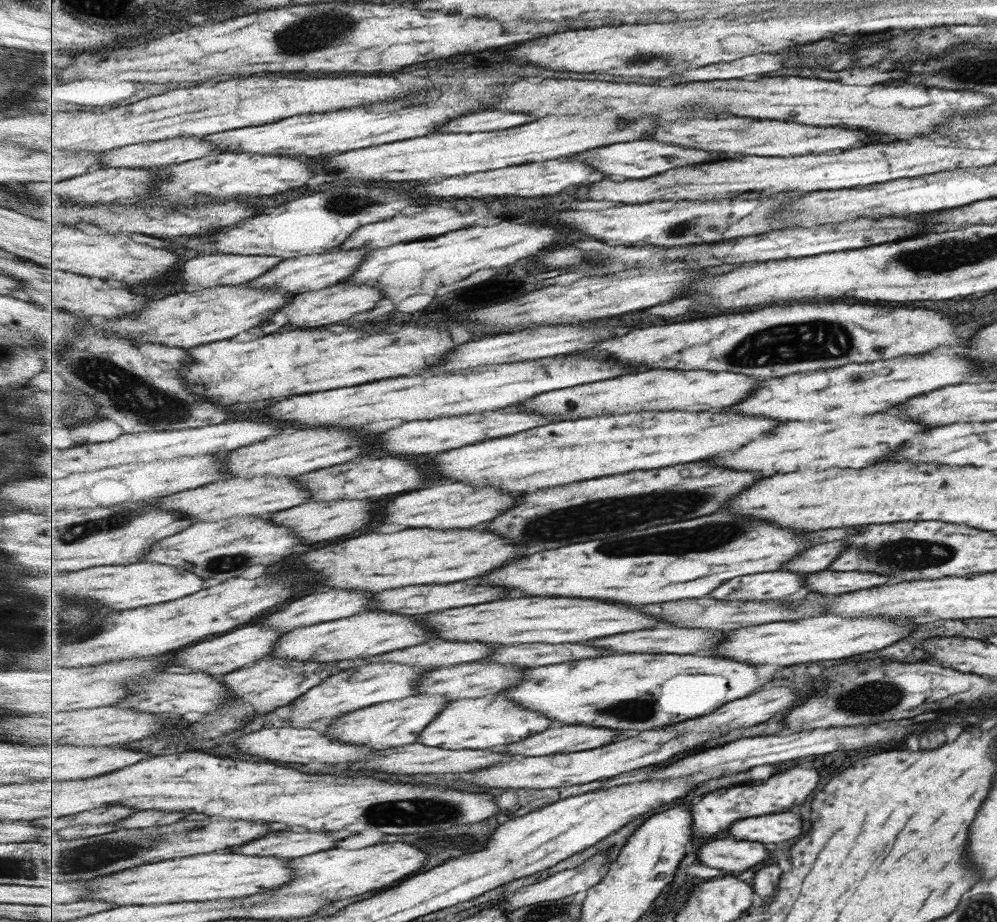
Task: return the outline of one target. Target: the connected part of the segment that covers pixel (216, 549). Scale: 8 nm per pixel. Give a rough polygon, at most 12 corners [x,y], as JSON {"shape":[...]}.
{"shape":[[268,515],[195,522],[147,562],[221,582],[315,550]]}

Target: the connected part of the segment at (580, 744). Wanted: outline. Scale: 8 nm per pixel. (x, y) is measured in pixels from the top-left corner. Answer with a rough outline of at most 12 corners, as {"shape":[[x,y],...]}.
{"shape":[[551,727],[503,752],[545,756],[593,750],[621,730]]}

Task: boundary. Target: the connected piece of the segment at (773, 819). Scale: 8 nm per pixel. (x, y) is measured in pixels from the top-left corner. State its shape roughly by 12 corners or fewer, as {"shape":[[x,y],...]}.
{"shape":[[797,812],[741,820],[737,840],[777,844],[805,832]]}

